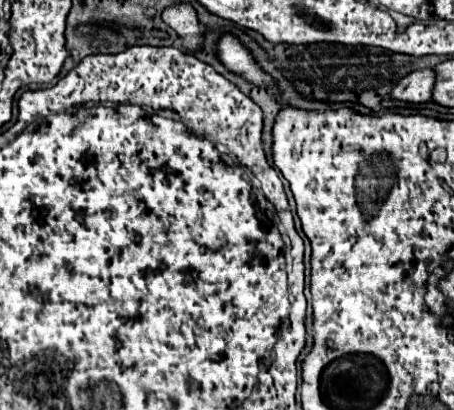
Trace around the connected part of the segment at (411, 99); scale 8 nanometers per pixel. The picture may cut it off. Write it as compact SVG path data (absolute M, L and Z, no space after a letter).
M418 69L408 73L392 91L394 99L406 101L406 103L424 103L430 101L430 95L434 91L434 69Z

